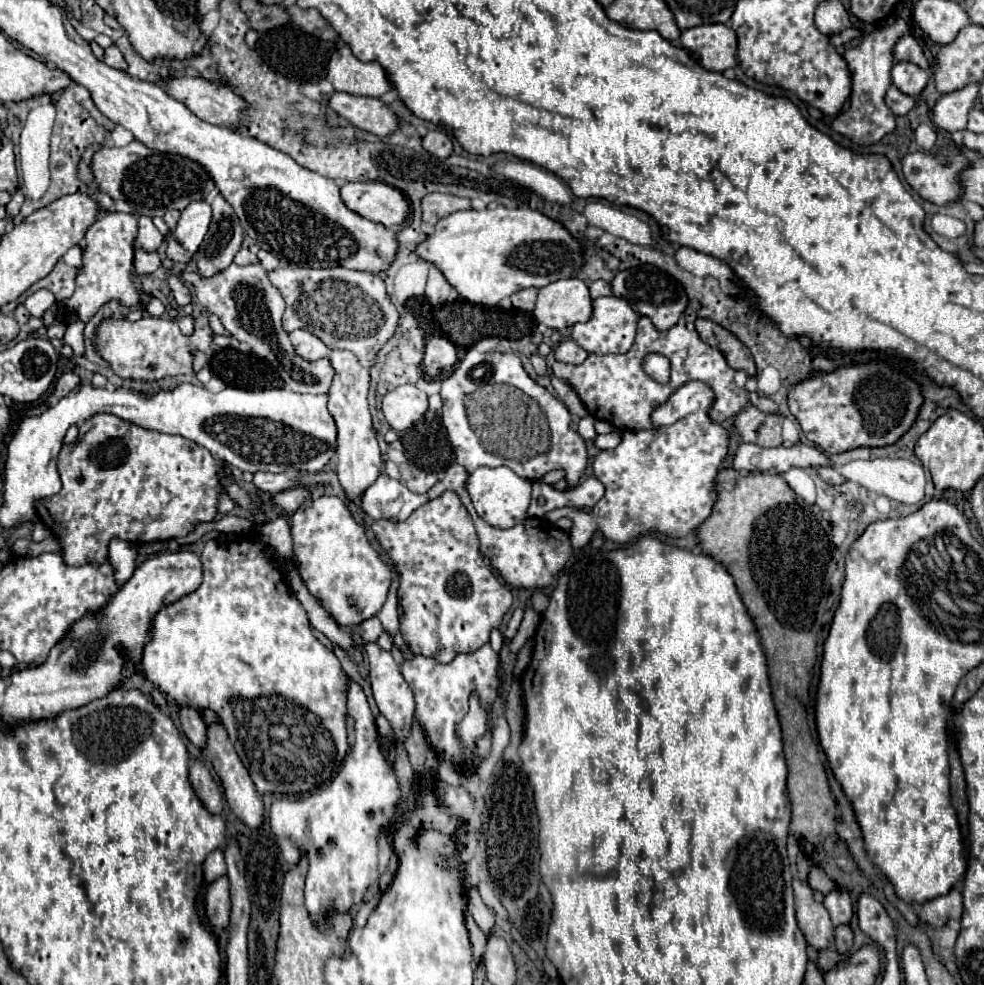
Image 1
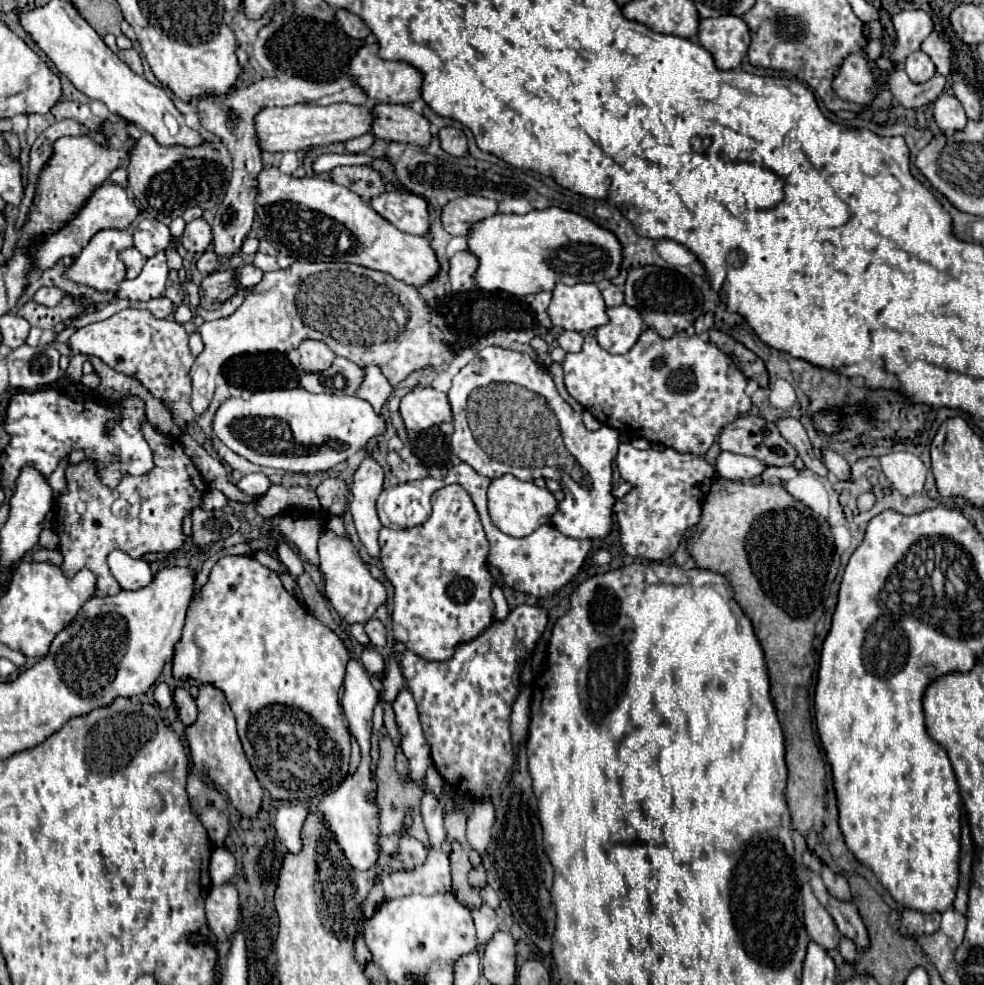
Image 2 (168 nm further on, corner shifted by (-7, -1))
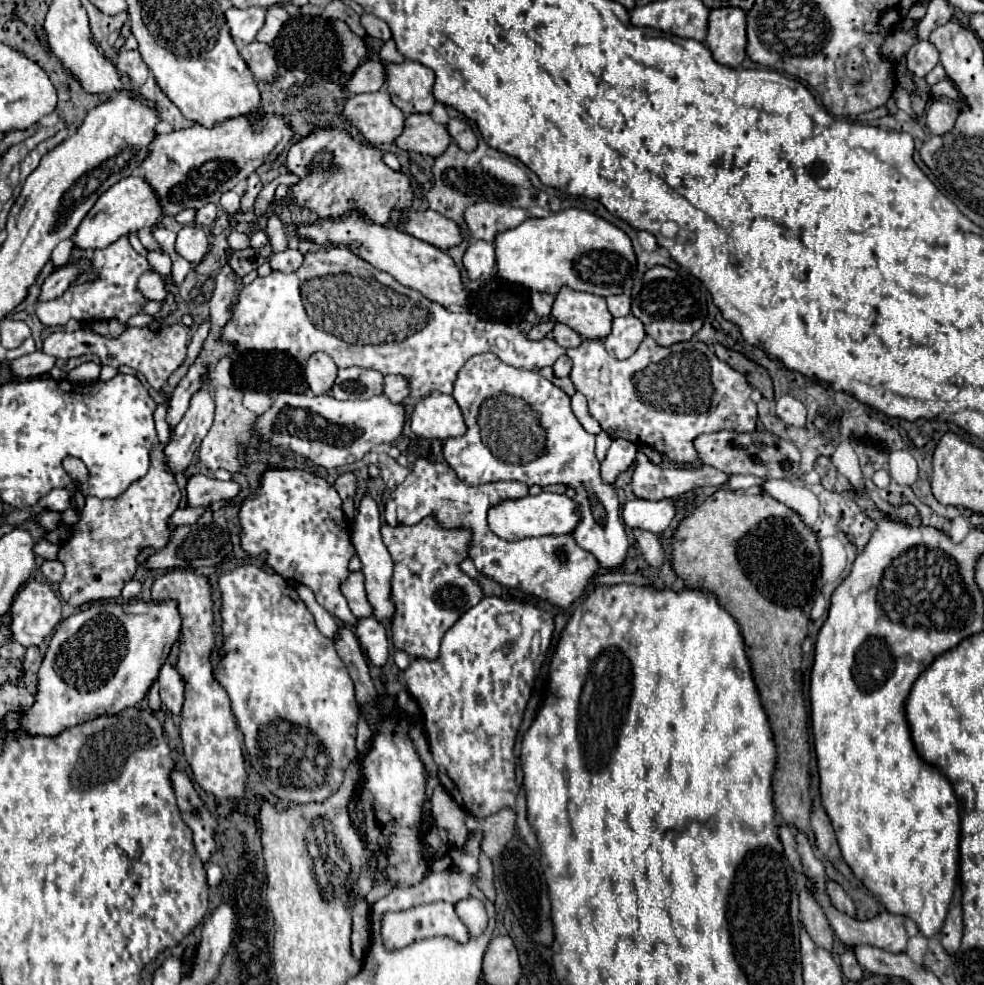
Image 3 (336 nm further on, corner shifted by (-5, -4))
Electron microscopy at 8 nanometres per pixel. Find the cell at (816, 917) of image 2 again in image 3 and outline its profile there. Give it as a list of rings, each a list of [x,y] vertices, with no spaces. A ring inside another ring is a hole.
[[[806,889],[800,891],[800,921],[804,923],[808,935],[814,939],[816,945],[828,951],[832,949],[834,931],[830,929],[830,925],[826,923],[826,917],[822,915],[822,909],[818,907],[818,903],[814,903],[814,899]]]

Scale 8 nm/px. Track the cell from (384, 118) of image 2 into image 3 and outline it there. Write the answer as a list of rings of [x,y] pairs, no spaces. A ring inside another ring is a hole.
[[[422,113],[408,115],[406,127],[402,135],[396,139],[398,147],[430,157],[440,157],[450,143],[452,137],[446,125],[438,125],[430,115],[422,115]]]

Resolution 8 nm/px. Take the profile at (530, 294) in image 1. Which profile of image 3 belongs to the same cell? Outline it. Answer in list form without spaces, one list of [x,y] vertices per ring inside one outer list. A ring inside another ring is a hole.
[[[538,291],[532,293],[532,309],[534,309],[540,317],[544,317],[544,319],[550,317],[552,303],[554,303],[554,295],[550,295],[550,293],[538,293]]]

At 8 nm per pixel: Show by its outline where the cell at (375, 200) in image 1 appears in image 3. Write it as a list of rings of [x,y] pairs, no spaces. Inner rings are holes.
[[[432,209],[406,211],[402,217],[404,217],[406,233],[410,233],[412,237],[426,241],[442,251],[448,251],[450,247],[456,247],[462,243],[460,227],[452,219],[440,215]]]

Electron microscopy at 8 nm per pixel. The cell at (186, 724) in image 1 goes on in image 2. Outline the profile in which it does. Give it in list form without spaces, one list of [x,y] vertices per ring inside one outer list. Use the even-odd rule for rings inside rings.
[[[180,686],[174,690],[174,698],[176,698],[176,704],[178,704],[180,720],[186,726],[192,726],[196,722],[196,716],[198,716],[198,708],[196,708],[194,698],[188,694],[186,688],[180,688]]]

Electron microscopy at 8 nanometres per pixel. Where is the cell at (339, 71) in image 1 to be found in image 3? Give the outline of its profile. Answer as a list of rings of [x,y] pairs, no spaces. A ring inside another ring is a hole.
[[[416,61],[386,63],[386,89],[392,103],[406,115],[430,113],[436,99],[432,95],[434,71]]]

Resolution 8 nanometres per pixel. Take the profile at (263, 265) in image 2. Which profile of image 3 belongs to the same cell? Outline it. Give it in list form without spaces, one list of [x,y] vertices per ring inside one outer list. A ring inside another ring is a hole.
[[[284,249],[280,253],[274,253],[270,257],[270,267],[274,271],[284,271],[284,273],[290,273],[290,271],[296,271],[304,261],[304,255],[298,251],[298,249]]]

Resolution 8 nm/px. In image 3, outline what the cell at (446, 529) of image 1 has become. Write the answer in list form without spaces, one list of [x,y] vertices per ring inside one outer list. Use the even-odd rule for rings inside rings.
[[[424,519],[416,527],[382,527],[382,539],[394,559],[394,577],[392,577],[392,599],[396,603],[396,613],[392,619],[392,641],[394,647],[406,651],[410,657],[434,659],[440,651],[440,641],[444,633],[462,617],[462,613],[482,599],[480,587],[460,571],[458,563],[466,559],[466,549],[470,541],[468,529],[446,531],[434,519]]]

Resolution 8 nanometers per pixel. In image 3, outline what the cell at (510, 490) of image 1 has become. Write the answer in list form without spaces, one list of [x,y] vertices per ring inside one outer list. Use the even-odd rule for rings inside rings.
[[[544,491],[536,497],[528,495],[518,501],[504,501],[492,507],[488,513],[490,529],[498,537],[510,541],[518,541],[524,537],[540,537],[540,535],[566,535],[576,529],[578,521],[580,521],[580,505],[574,499],[558,493],[544,493]]]

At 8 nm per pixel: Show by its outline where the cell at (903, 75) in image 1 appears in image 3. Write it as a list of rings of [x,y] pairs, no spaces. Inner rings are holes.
[[[920,39],[908,49],[906,65],[912,75],[924,79],[938,65],[938,49],[928,39]]]

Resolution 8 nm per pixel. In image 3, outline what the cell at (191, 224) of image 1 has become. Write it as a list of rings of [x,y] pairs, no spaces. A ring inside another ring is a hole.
[[[184,225],[178,233],[176,253],[190,263],[200,263],[206,251],[208,251],[208,237],[204,229],[196,225]]]

